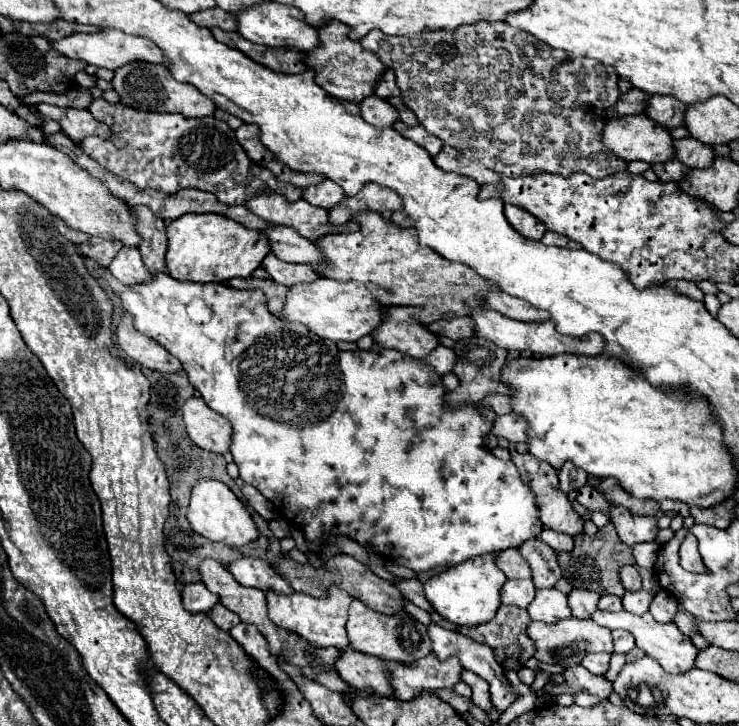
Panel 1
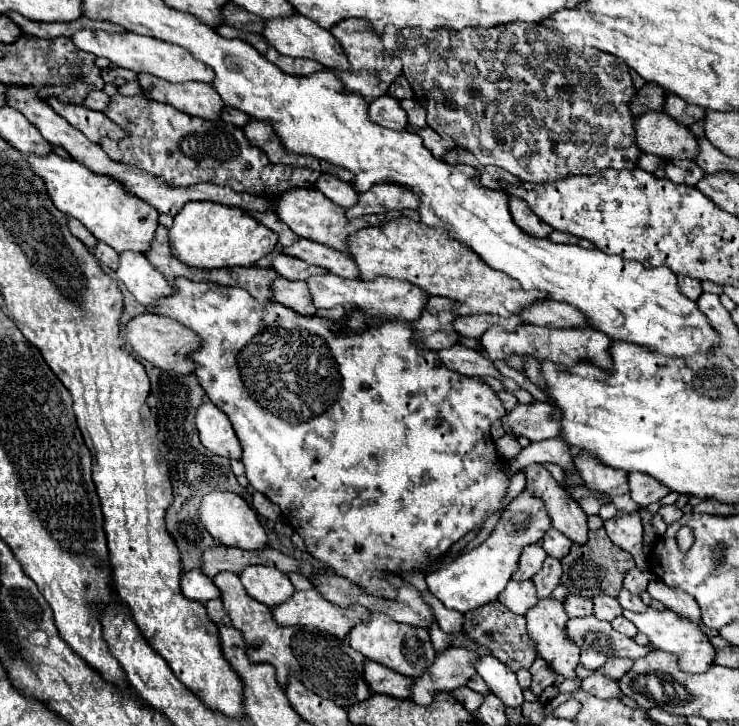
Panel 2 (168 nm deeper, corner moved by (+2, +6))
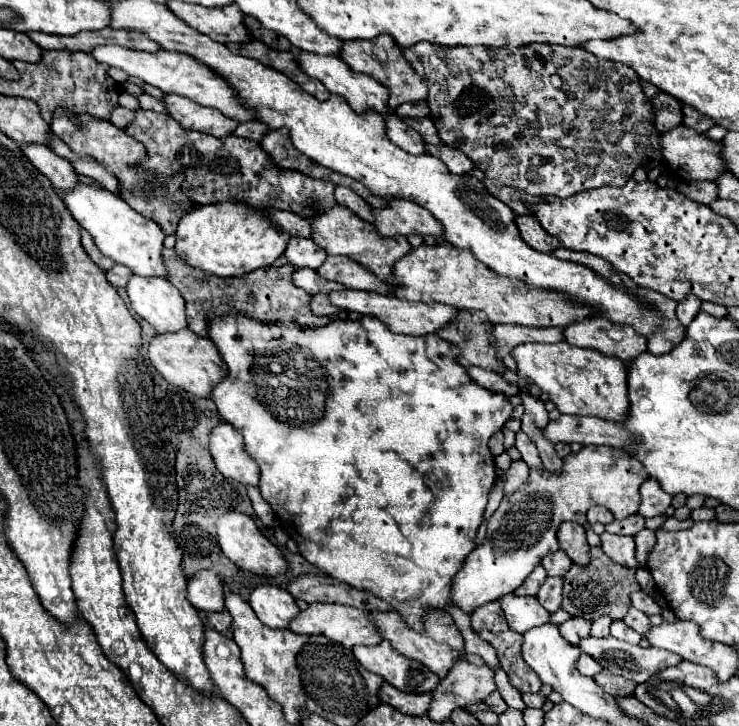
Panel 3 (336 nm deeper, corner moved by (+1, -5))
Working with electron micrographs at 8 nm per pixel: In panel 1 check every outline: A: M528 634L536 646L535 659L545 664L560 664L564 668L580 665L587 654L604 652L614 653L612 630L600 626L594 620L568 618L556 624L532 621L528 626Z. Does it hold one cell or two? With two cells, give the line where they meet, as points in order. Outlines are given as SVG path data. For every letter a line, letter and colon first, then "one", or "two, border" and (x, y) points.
A: one

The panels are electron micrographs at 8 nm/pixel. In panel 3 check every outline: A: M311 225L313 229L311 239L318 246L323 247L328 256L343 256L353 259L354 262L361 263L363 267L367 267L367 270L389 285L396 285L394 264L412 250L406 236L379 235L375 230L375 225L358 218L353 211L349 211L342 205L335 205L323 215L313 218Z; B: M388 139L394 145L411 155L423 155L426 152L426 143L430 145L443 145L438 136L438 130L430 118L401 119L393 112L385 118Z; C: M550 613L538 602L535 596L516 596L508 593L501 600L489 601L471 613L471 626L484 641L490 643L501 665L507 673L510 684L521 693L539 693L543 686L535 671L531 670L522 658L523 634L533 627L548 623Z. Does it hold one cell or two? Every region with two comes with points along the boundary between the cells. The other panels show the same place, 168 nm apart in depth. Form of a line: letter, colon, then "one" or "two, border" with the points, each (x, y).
A: one
B: two, border (402, 120), (411, 126), (425, 143)
C: two, border (501, 600), (500, 605), (507, 624), (513, 630), (522, 634)

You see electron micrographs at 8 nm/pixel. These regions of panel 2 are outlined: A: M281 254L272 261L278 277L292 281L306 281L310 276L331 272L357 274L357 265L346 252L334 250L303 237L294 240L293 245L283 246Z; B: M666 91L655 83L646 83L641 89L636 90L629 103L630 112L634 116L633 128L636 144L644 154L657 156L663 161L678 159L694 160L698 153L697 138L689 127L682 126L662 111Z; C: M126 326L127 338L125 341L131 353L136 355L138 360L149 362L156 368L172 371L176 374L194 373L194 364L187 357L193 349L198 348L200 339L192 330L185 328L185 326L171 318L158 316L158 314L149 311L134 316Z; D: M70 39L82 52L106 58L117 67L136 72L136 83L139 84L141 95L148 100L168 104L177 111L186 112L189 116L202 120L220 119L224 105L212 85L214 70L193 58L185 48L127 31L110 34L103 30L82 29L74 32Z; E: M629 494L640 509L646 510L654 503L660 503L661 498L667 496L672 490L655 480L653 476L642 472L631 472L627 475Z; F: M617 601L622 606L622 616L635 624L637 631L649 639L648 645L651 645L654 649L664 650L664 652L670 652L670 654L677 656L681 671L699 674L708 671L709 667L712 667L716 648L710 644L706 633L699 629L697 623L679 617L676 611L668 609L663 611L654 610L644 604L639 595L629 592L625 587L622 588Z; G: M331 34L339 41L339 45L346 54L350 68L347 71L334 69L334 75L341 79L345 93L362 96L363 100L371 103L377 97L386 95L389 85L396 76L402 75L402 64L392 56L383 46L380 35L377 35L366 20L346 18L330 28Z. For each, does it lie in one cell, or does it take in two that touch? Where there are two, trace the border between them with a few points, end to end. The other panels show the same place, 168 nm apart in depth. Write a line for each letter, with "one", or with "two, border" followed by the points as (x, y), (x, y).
A: two, border (283, 253), (292, 257), (298, 257), (310, 264), (319, 265), (328, 270)
B: two, border (661, 111), (644, 111), (634, 117)
C: one
D: two, border (137, 73), (145, 71), (173, 82), (197, 80), (211, 83)
E: one
F: two, border (647, 606), (642, 612), (622, 609)
G: one

